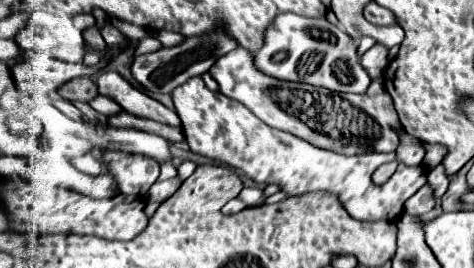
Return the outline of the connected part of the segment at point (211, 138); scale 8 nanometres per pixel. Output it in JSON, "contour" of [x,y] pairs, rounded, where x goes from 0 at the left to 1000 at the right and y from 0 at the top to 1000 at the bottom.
{"contour":[[[420,280],[386,310],[386,325],[373,325],[361,362],[369,414],[382,437],[390,519],[407,571],[508,631],[546,690],[589,690],[605,735],[643,728],[656,713],[690,713],[703,720],[749,817],[842,825],[854,750],[892,690],[901,690],[901,631],[892,616],[842,616],[816,683],[791,690],[783,653],[800,616],[829,601],[833,571],[774,571],[732,586],[703,563],[681,563],[614,496],[572,481],[517,392],[466,347],[441,340]]]}

